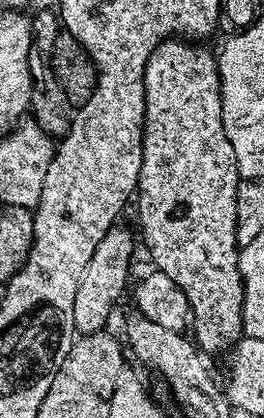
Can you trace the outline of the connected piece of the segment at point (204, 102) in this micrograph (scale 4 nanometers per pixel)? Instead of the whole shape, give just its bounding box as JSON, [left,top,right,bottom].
[137,37,243,356]

